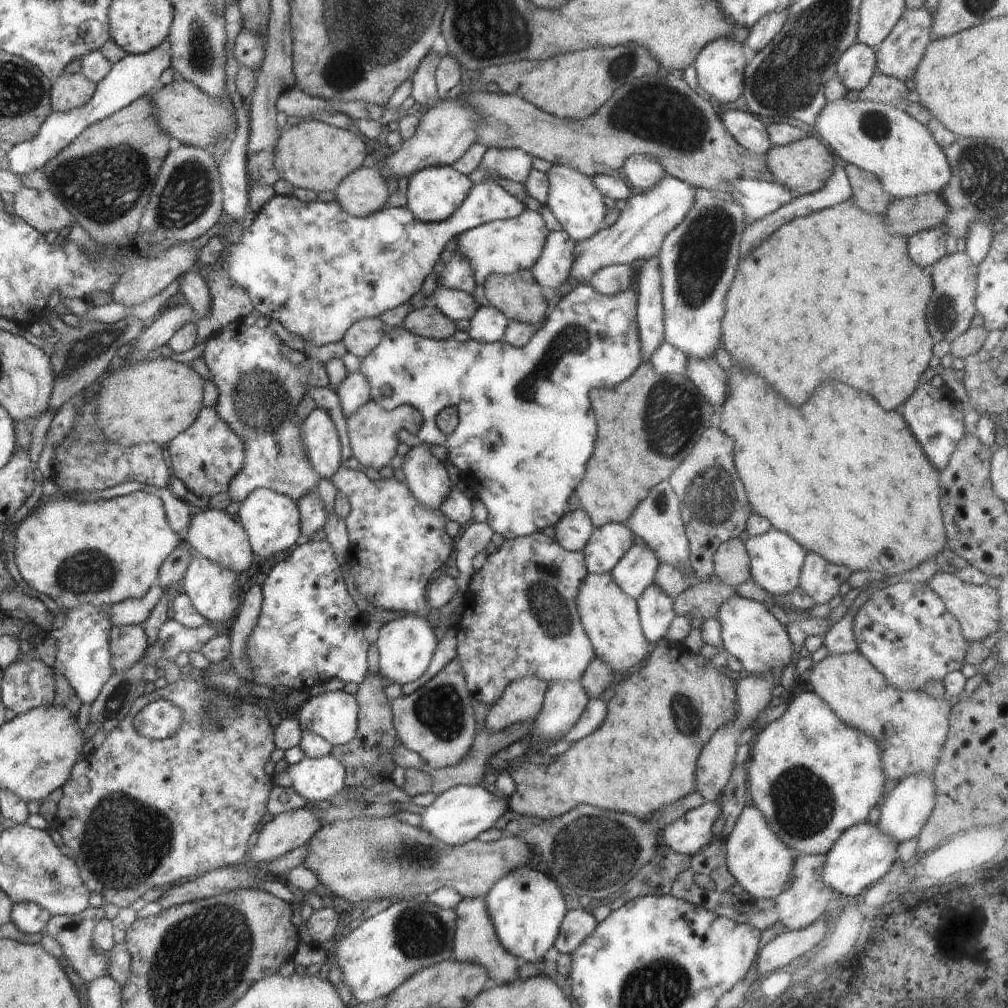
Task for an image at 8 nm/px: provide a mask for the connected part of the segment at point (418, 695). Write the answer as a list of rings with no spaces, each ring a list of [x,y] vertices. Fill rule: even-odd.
[[[459,656],[454,657],[424,686],[409,695],[400,695],[391,702],[398,742],[418,752],[432,768],[441,769],[458,764],[468,756],[476,729],[471,694]]]

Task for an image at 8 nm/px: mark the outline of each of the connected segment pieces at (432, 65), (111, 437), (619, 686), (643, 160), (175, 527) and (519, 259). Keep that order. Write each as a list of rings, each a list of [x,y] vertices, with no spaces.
[[[433,49],[422,60],[422,64],[418,66],[417,72],[411,78],[412,80],[412,93],[411,97],[414,101],[428,108],[434,108],[442,102],[442,98],[438,96],[437,84],[434,78],[436,66],[440,64],[442,54],[436,54],[439,49]]]
[[[155,356],[154,358],[144,358],[132,363],[128,363],[119,369],[111,372],[111,375],[106,379],[106,381],[101,386],[101,389],[97,394],[95,394],[97,400],[97,413],[95,414],[95,420],[99,425],[99,429],[105,434],[107,439],[112,443],[116,443],[120,446],[130,446],[130,445],[141,445],[142,443],[156,443],[161,447],[165,447],[175,436],[178,436],[182,431],[186,430],[198,416],[200,409],[203,407],[203,378],[194,371],[191,366],[187,363],[179,363],[174,360],[167,359],[160,356]]]
[[[683,643],[656,644],[644,664],[618,678],[613,689],[614,696],[607,702],[606,716],[591,735],[575,741],[549,764],[524,762],[511,774],[509,770],[514,761],[507,767],[506,772],[516,783],[516,790],[508,797],[510,809],[544,820],[559,817],[572,809],[572,802],[584,800],[620,812],[632,814],[634,810],[634,816],[648,818],[652,812],[659,813],[672,801],[695,791],[695,768],[700,751],[720,727],[735,719],[738,706],[732,680],[711,660],[691,653]]]
[[[633,155],[624,162],[624,176],[626,182],[641,193],[652,190],[664,178],[666,172],[658,160],[648,156]]]
[[[146,485],[146,493],[154,493],[161,498],[164,503],[167,514],[167,521],[170,528],[179,536],[180,540],[184,539],[187,532],[187,526],[191,521],[193,509],[185,502],[184,499],[177,497],[171,489],[156,489]]]
[[[527,208],[517,218],[494,220],[460,234],[457,237],[457,250],[468,258],[474,270],[477,283],[473,291],[475,299],[482,306],[490,306],[484,293],[484,284],[490,274],[510,275],[522,270],[531,270],[541,256],[548,234],[542,216]]]

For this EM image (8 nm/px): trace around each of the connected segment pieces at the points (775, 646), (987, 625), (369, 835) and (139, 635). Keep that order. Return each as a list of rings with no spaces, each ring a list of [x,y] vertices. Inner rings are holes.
[[[734,595],[718,609],[721,638],[726,654],[732,654],[749,673],[763,673],[772,669],[782,670],[790,662],[793,644],[786,627],[770,613],[763,602]]]
[[[940,569],[927,584],[944,602],[948,612],[961,624],[964,638],[982,641],[992,633],[1000,633],[1000,610],[998,589],[990,585],[975,585],[964,582],[953,569]]]
[[[358,815],[336,821],[331,825],[324,825],[318,829],[306,846],[307,855],[302,865],[315,872],[319,882],[324,884],[332,894],[350,902],[376,900],[376,898],[388,898],[388,896],[391,898],[392,892],[396,894],[402,890],[410,892],[408,897],[414,898],[421,892],[429,895],[437,891],[439,888],[436,886],[453,888],[463,898],[482,897],[484,899],[497,880],[504,878],[517,868],[526,867],[533,856],[538,854],[524,839],[508,834],[497,841],[486,842],[472,839],[464,844],[448,846],[429,835],[429,832],[421,829],[420,826],[410,825],[396,815],[387,817]]]
[[[141,625],[114,626],[111,636],[114,672],[130,668],[144,654],[148,643]]]

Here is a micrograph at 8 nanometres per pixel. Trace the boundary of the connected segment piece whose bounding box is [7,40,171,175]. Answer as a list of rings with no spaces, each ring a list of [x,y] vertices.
[[[168,40],[156,45],[156,48],[150,49],[144,54],[127,54],[110,68],[110,74],[106,78],[97,82],[99,88],[96,90],[94,98],[90,100],[90,103],[66,112],[52,110],[31,141],[14,145],[12,150],[7,153],[7,159],[9,160],[8,169],[15,175],[42,169],[57,152],[60,152],[75,138],[78,138],[78,135],[85,128],[112,116],[137,98],[151,94],[162,72],[170,66],[171,44]]]

